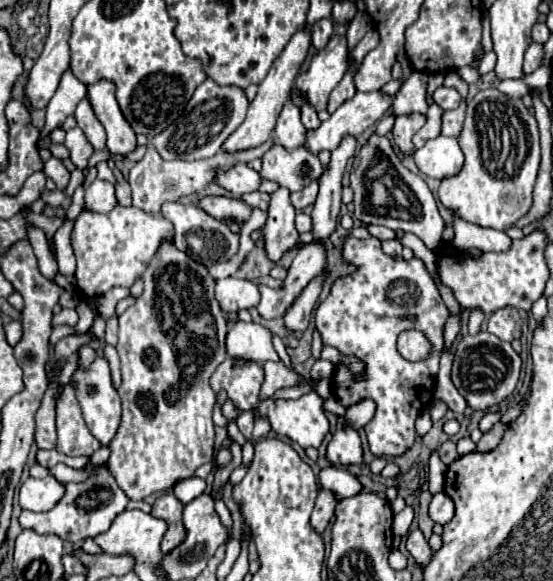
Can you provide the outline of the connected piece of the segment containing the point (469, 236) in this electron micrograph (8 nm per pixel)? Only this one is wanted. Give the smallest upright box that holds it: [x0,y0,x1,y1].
[452,216,510,252]

